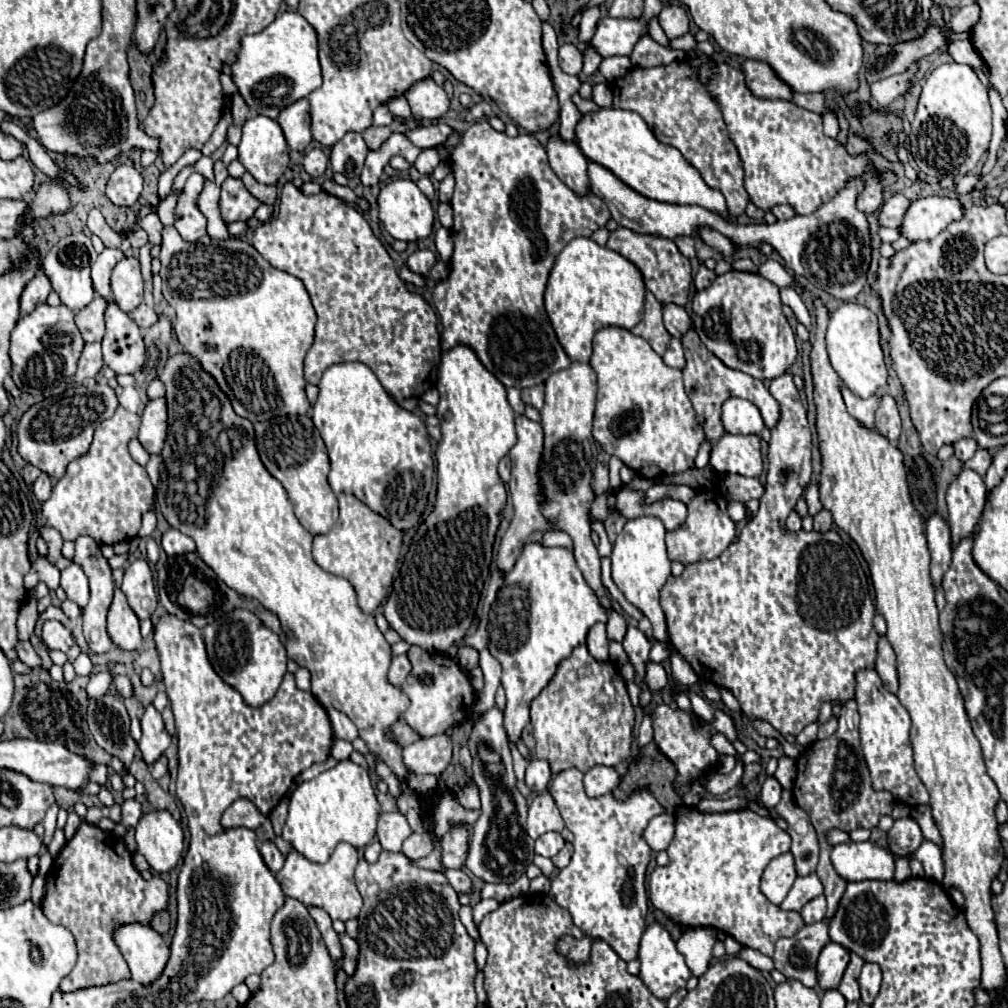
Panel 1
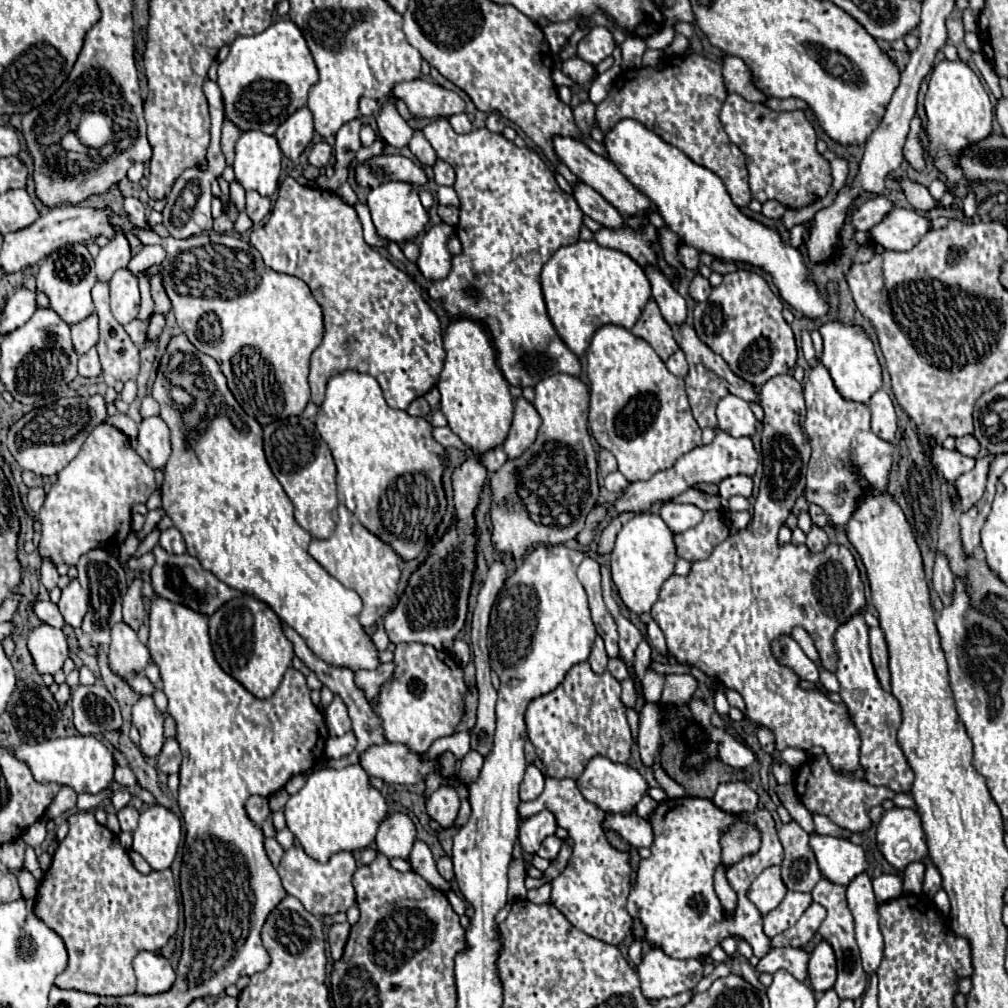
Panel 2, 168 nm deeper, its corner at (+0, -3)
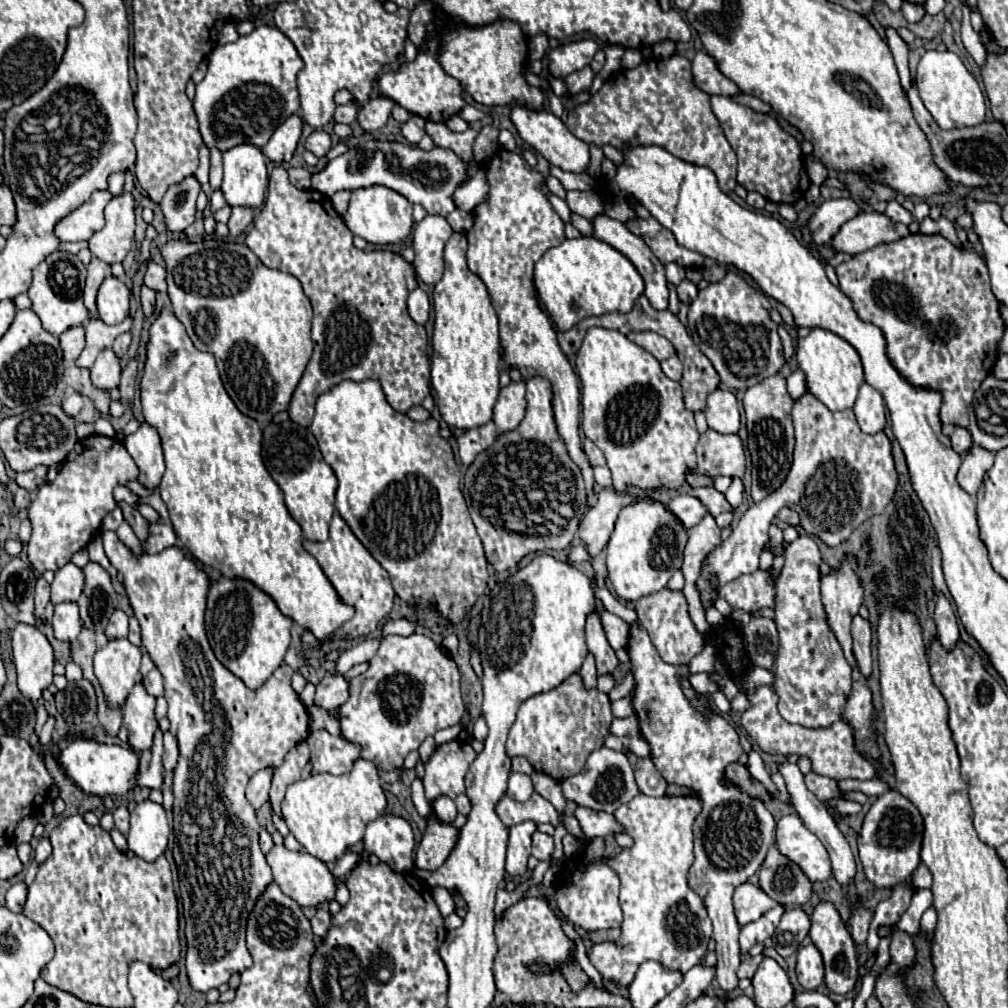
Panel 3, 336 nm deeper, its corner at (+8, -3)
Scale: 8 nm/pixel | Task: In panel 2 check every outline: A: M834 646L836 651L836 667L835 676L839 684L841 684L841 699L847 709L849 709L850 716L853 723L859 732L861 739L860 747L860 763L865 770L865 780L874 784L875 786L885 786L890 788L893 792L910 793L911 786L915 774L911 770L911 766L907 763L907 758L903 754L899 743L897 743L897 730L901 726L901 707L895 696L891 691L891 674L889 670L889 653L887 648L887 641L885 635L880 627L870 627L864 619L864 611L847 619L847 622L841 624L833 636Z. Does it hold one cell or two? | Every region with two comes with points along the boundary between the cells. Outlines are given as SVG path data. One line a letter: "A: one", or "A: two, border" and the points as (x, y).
A: two, border (869, 626), (868, 647), (870, 662), (879, 684), (889, 692)

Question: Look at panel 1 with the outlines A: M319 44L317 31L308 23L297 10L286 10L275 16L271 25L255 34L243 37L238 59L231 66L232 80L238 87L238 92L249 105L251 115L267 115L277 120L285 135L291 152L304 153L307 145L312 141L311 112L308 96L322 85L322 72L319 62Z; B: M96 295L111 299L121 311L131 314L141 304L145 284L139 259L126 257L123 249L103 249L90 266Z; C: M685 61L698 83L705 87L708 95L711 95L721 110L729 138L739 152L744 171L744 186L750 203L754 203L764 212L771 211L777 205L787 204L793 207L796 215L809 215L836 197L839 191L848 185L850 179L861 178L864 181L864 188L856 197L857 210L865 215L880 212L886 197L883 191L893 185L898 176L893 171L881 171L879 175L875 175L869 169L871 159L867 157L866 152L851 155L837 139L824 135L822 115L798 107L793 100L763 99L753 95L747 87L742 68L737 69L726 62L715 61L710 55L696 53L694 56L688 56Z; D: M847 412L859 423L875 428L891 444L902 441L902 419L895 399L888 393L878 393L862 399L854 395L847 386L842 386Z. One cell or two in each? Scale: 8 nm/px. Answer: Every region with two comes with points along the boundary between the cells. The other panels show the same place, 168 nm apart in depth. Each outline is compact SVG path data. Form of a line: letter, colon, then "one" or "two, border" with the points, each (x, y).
A: two, border (307, 98), (299, 98), (285, 106), (278, 113), (277, 119)
B: two, border (125, 257), (112, 268), (109, 277), (111, 298)
C: one
D: two, border (883, 393), (874, 412), (874, 427)

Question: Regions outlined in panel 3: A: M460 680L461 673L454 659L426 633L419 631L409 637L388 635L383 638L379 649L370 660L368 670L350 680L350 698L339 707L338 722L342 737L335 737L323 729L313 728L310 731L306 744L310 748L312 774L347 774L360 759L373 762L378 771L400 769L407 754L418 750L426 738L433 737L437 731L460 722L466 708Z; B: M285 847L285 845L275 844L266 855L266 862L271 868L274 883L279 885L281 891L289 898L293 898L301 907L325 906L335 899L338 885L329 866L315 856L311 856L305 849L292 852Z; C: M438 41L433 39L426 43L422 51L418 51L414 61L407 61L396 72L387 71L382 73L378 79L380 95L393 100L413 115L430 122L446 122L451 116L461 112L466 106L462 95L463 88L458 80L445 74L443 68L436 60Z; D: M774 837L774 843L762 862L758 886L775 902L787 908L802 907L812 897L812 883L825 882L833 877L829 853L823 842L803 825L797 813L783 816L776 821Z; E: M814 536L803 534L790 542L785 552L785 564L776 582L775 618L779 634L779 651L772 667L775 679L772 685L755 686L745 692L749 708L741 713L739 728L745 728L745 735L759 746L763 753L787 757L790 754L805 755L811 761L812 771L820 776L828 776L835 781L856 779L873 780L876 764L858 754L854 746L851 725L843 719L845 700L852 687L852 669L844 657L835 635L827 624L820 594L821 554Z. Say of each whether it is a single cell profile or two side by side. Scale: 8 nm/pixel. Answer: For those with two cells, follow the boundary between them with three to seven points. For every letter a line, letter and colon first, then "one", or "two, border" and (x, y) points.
A: two, border (342, 737), (358, 744), (362, 748), (362, 758)
B: one
C: one
D: two, border (775, 842), (778, 849), (798, 865), (811, 883)
E: two, border (772, 685), (778, 695), (778, 712), (788, 721), (817, 728), (842, 719)

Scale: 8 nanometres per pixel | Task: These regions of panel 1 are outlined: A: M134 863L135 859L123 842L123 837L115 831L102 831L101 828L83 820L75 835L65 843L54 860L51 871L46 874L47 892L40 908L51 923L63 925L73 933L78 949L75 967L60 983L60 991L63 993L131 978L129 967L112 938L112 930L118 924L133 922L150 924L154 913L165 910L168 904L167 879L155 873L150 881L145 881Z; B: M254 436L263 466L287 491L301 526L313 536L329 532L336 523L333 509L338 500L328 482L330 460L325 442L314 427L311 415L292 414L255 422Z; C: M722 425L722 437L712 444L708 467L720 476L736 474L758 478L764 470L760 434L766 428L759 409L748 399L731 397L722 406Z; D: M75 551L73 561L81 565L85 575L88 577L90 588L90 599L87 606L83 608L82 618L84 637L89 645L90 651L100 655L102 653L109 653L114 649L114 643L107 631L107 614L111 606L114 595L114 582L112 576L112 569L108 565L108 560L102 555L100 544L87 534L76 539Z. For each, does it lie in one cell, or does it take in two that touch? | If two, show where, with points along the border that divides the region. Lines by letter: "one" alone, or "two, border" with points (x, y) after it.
A: one
B: one
C: two, border (723, 432), (726, 431), (732, 434), (753, 433), (759, 436)
D: one

